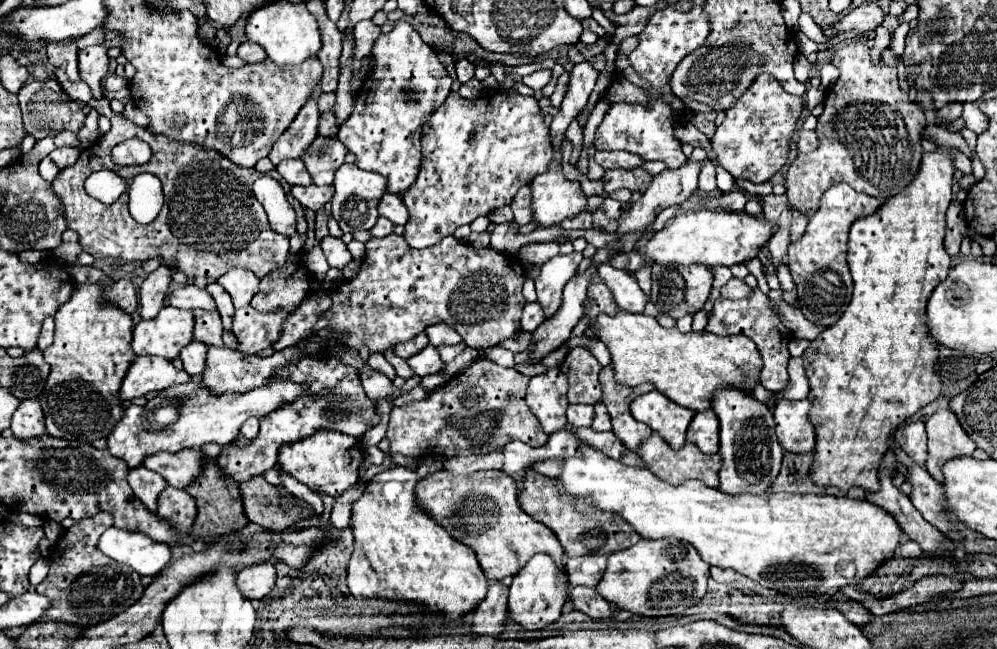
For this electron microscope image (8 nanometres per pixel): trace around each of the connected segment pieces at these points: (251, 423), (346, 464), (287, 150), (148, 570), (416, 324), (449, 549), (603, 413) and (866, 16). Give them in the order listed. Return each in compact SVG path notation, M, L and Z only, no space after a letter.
M249 418L243 426L241 426L241 434L247 438L247 440L253 440L259 432L259 420L257 418Z
M315 432L305 440L285 444L279 452L281 470L309 486L313 492L327 494L331 498L339 498L345 490L359 482L361 460L363 456L359 450L359 442L351 436L341 436L341 432Z
M321 86L315 88L311 100L301 108L293 124L279 136L275 142L269 160L277 166L285 158L301 158L305 154L305 148L315 140L317 136L317 122L319 122L319 110L317 110L317 96L321 94Z
M109 528L99 538L99 550L123 564L135 568L141 576L157 576L171 560L171 546L155 542L141 532L123 532Z
M389 234L385 238L371 238L367 242L367 252L365 252L365 258L363 258L363 264L361 264L361 270L359 274L353 278L353 280L347 280L347 282L341 282L337 284L329 294L333 298L333 306L331 310L327 310L323 314L323 318L329 320L329 328L337 330L343 334L343 344L347 344L349 348L355 348L359 350L361 344L367 344L369 352L385 352L385 348L389 346L395 346L399 342L407 342L411 340L413 336L417 336L419 332L423 332L427 326L431 324L449 324L453 330L457 330L463 338L463 342L469 346L469 348L475 348L475 350L485 350L485 348L493 348L497 344L501 344L503 340L511 338L517 330L519 330L519 320L521 320L521 310L525 306L525 298L521 294L521 288L523 288L523 282L525 282L525 268L519 260L515 260L513 256L505 256L505 254L499 254L497 250L493 248L473 248L471 244L465 244L465 242L457 242L453 236L447 236L443 238L439 244L435 246L429 246L425 250L413 250L403 236L397 236L397 234Z
M395 466L373 478L367 484L363 496L353 504L351 524L355 536L355 550L347 568L347 586L353 598L383 598L401 602L419 602L427 606L431 614L443 614L445 618L459 618L477 608L477 604L487 596L487 578L481 572L481 564L473 550L465 544L453 540L441 526L435 524L415 502L413 488L417 484L417 474L409 468Z
M597 402L595 404L595 418L593 418L593 424L591 428L595 432L609 432L611 430L611 418L607 414L607 408L603 402Z
M865 4L855 10L851 10L847 16L843 16L841 22L837 22L835 30L861 30L861 32L873 32L885 22L885 12L877 4Z

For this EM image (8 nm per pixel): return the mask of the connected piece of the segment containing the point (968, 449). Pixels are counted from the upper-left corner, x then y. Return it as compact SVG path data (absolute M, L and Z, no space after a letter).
M947 408L939 410L927 418L927 436L929 436L929 458L925 468L929 474L941 482L941 466L957 456L971 456L975 452L975 442L965 434L957 416Z

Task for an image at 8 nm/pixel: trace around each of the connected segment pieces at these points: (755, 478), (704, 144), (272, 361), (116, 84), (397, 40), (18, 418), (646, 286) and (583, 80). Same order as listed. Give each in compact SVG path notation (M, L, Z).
M721 388L713 396L713 412L719 418L721 426L721 448L723 468L719 470L719 490L725 494L767 494L769 486L779 474L783 448L775 436L773 412L763 402L757 402L753 396L739 392L735 388Z
M691 122L677 126L675 136L677 136L683 144L691 144L691 146L699 146L699 148L703 148L703 150L707 152L707 158L715 160L715 154L713 154L713 148L711 148L711 144L709 144L709 138L707 138L705 134L701 134Z
M224 331L222 334L222 340L224 343L223 348L215 348L215 346L209 346L209 354L207 354L207 370L203 372L203 384L207 390L211 390L215 396L217 394L225 394L225 392L231 392L231 394L245 394L253 388L259 388L269 376L273 376L273 372L281 366L287 366L287 364L295 364L299 360L301 354L317 354L321 350L321 346L325 346L325 342L321 342L319 336L311 336L309 340L301 340L299 344L295 346L289 346L281 352L273 352L273 348L269 347L262 350L253 356L253 358L241 358L235 350L239 345L235 335L230 331Z
M111 74L111 76L107 76L107 80L105 80L105 88L107 88L107 92L111 94L111 92L117 92L117 90L121 90L121 88L125 88L129 84L129 80L123 76L117 76L117 74Z
M397 22L395 28L389 34L381 34L371 50L375 68L365 80L361 92L357 94L353 114L347 118L347 122L339 128L337 138L349 148L349 152L355 154L355 164L361 170L371 170L387 178L387 192L401 194L405 192L413 180L417 178L419 166L421 166L421 146L419 146L419 136L421 136L421 126L429 120L429 116L439 108L445 98L451 92L451 78L443 64L439 62L437 54L429 44L421 40L421 36L407 24L407 22Z
M23 400L13 414L11 432L17 440L29 440L45 434L45 418L37 400Z
M643 264L643 266L635 272L637 282L639 282L639 286L641 286L641 290L643 290L645 294L651 292L651 270L649 270L649 268L651 268L649 264Z
M589 62L577 64L570 73L568 90L561 103L557 116L549 126L551 144L561 144L565 140L565 132L587 105L593 86L597 82L599 72L589 66Z

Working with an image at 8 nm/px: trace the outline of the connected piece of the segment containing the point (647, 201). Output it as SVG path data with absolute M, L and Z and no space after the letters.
M703 162L683 164L677 170L667 170L653 178L647 192L635 202L635 206L625 212L619 220L619 236L627 232L637 232L649 226L657 214L669 206L685 202L697 190L697 176Z

